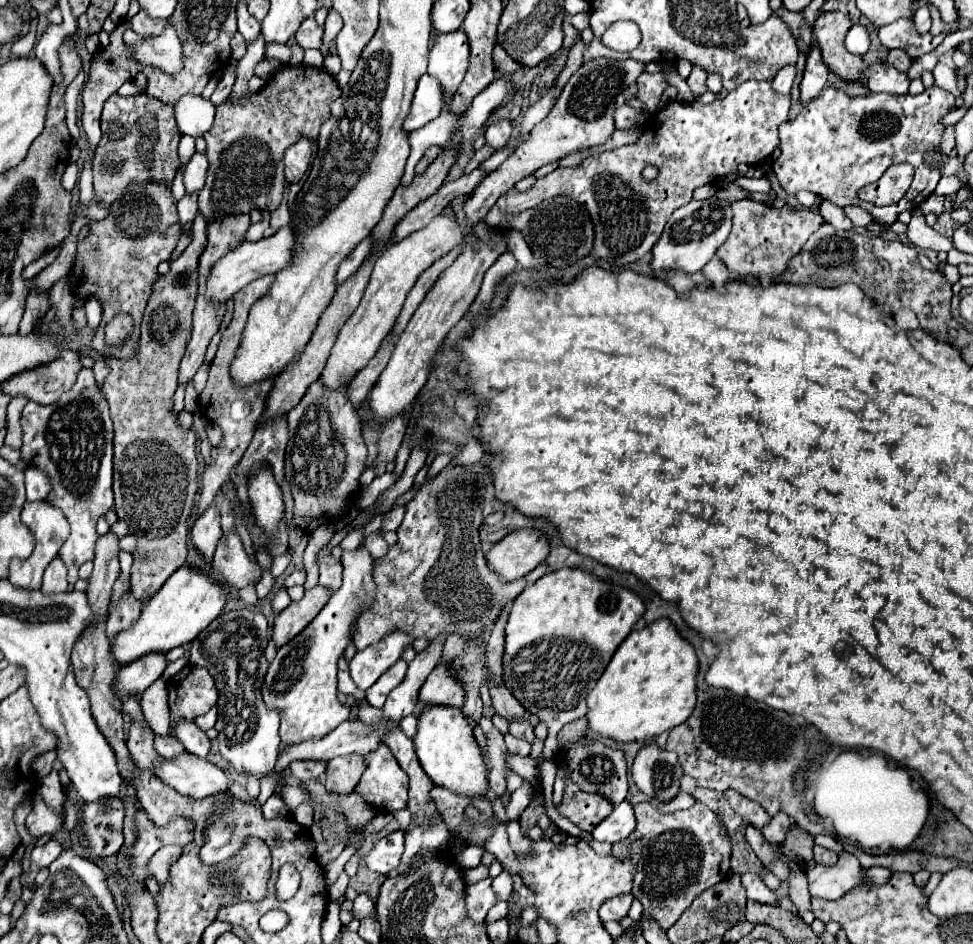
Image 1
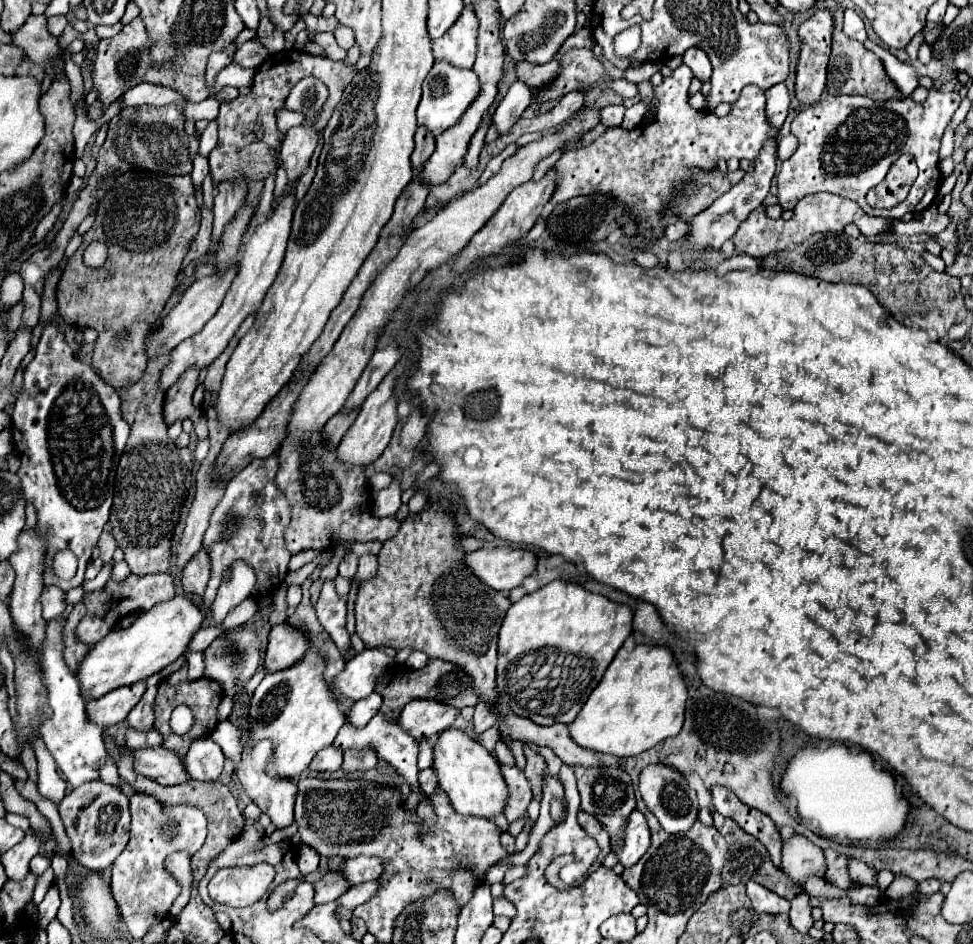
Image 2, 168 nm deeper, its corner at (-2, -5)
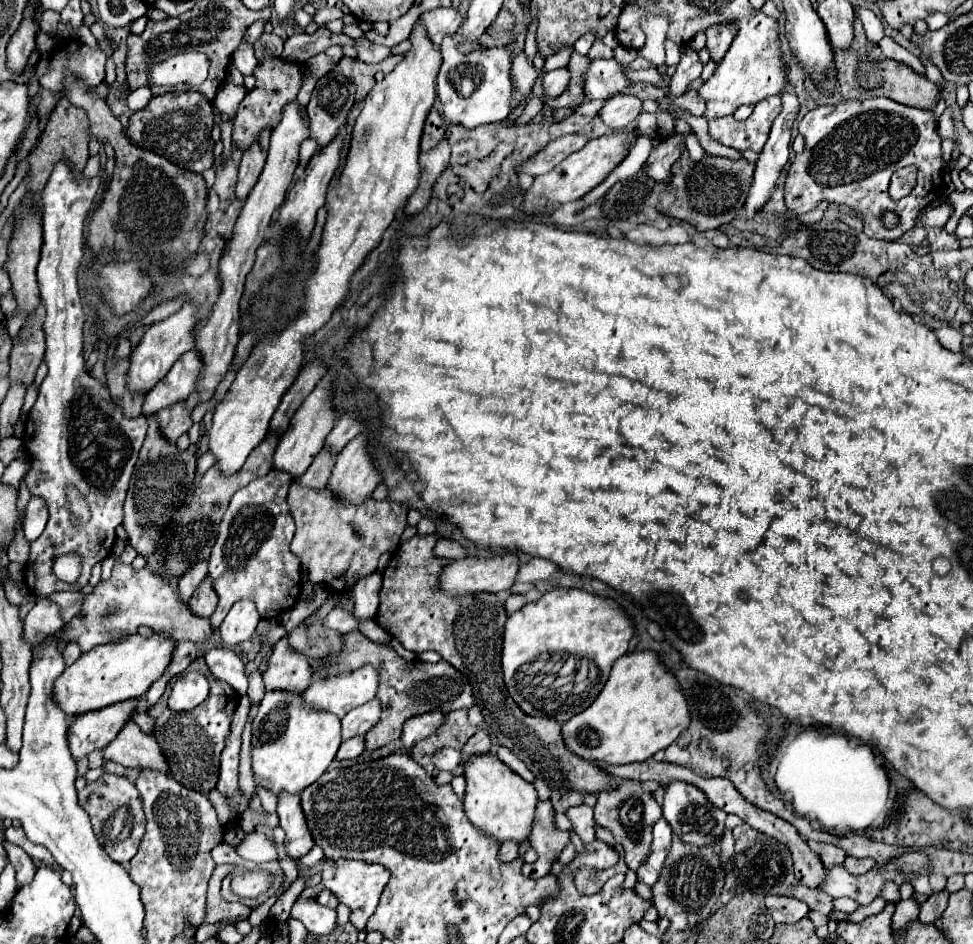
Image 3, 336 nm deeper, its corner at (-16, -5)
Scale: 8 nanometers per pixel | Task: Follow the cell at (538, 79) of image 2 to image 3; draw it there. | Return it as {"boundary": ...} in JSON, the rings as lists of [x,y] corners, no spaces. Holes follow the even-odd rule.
{"boundary":[[[590,60],[588,70],[584,74],[582,90],[586,98],[610,98],[612,94],[622,92],[632,82],[624,76],[622,66],[612,60]]]}

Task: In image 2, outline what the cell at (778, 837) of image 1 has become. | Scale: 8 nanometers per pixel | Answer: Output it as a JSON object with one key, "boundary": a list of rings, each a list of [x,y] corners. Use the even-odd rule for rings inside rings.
{"boundary":[[[796,834],[794,838],[784,840],[782,852],[784,852],[782,870],[792,882],[802,886],[812,876],[826,878],[824,852],[822,852],[822,848],[812,844],[808,838]]]}

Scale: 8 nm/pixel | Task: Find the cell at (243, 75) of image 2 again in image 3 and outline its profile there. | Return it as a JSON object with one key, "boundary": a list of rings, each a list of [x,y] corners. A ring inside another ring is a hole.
{"boundary":[[[242,38],[240,48],[238,48],[238,50],[234,52],[234,56],[232,56],[232,62],[234,62],[234,66],[236,66],[244,76],[252,76],[252,74],[254,74],[254,68],[258,66],[258,60],[254,58],[252,46],[246,44],[246,38]]]}

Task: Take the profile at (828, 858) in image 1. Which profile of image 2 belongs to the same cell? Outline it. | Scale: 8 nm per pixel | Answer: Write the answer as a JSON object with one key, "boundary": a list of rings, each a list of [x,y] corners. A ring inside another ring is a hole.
{"boundary":[[[824,850],[826,862],[828,862],[828,880],[836,884],[838,888],[846,890],[852,884],[852,878],[848,874],[848,860],[850,856],[844,856],[836,850]]]}

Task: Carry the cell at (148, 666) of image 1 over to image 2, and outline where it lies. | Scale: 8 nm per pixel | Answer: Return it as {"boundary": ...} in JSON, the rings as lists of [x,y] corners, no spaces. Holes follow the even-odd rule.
{"boundary":[[[136,682],[134,686],[122,686],[114,690],[114,694],[106,694],[94,702],[86,704],[86,716],[94,724],[98,724],[102,730],[122,722],[128,712],[138,704],[138,698],[142,698],[142,682]]]}

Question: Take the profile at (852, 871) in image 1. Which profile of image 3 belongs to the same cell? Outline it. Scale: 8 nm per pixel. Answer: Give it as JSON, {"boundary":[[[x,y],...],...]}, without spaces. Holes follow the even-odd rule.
{"boundary":[[[916,875],[911,881],[914,890],[930,897],[935,893],[929,885],[928,875]]]}

